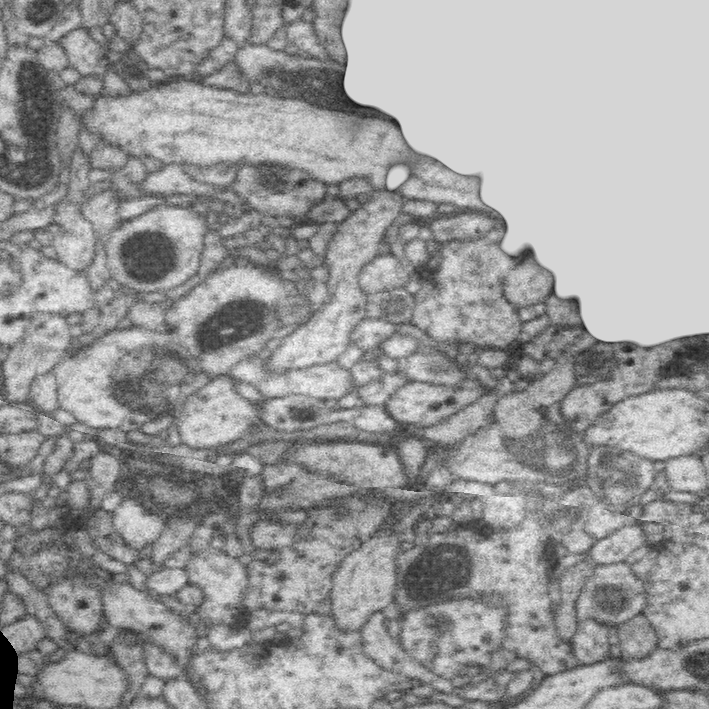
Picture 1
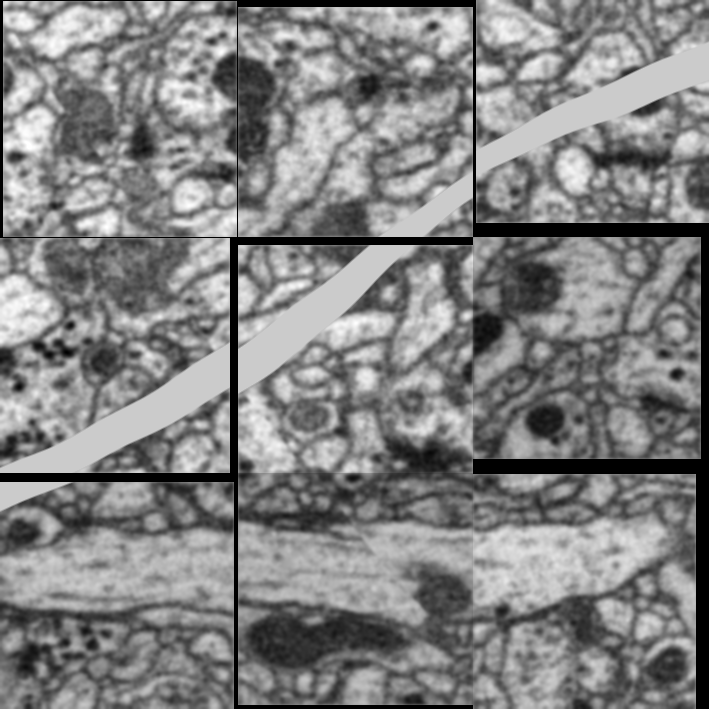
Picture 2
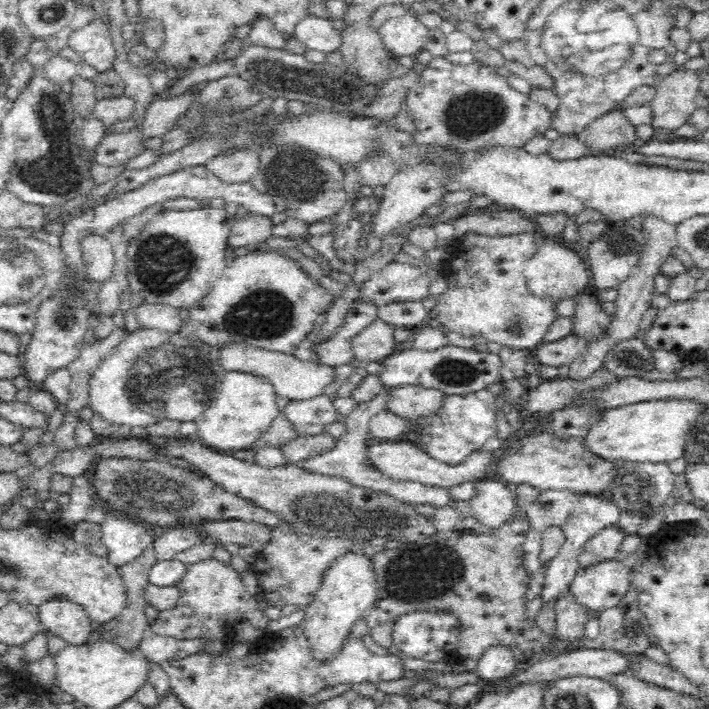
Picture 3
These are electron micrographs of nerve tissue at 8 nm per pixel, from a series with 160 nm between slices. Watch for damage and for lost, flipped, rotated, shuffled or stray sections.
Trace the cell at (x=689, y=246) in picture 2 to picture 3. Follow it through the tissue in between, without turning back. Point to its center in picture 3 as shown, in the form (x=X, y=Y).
(x=62, y=320)

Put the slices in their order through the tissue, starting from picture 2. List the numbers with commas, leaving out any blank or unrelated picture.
2, 1, 3

